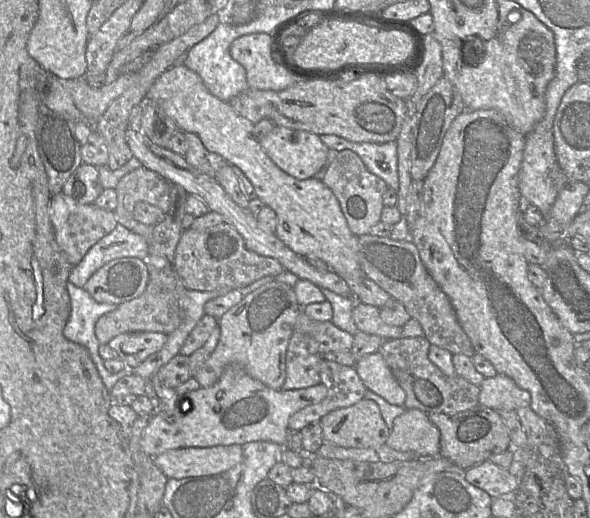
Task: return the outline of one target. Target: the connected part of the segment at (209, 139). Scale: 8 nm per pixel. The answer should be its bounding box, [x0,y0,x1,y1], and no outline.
[146,64,366,279]

